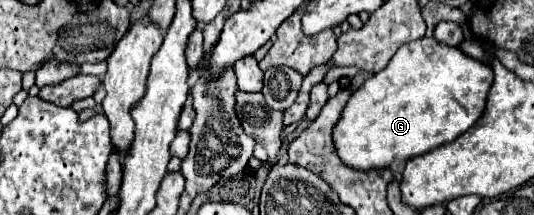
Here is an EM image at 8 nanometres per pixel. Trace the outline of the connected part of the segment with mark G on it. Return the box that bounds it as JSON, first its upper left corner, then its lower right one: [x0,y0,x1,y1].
[334,36,492,170]

